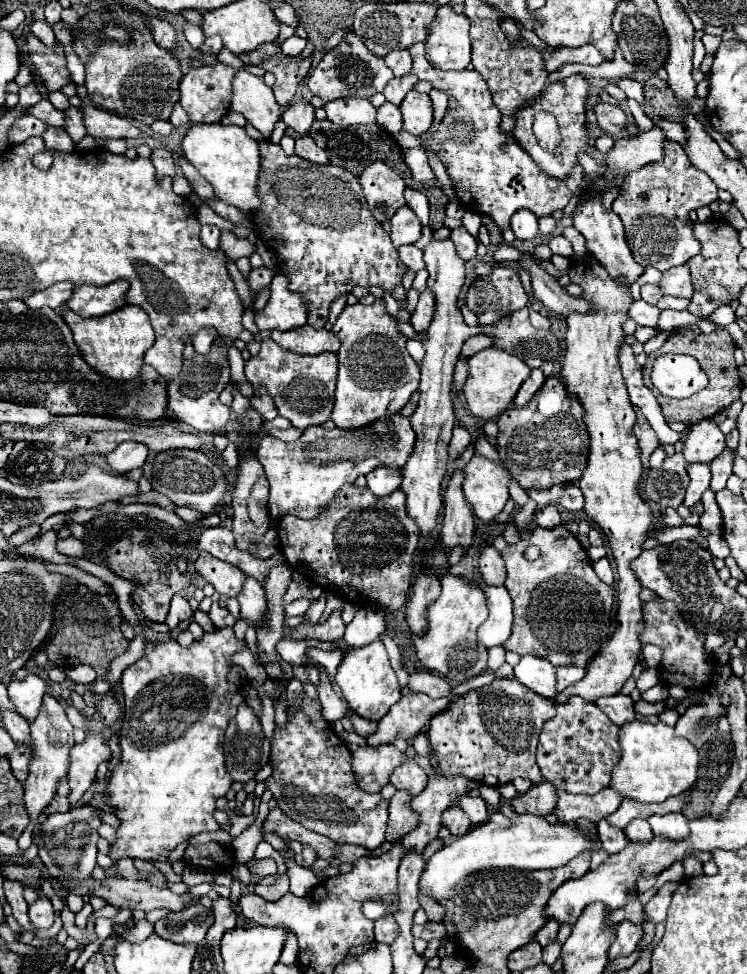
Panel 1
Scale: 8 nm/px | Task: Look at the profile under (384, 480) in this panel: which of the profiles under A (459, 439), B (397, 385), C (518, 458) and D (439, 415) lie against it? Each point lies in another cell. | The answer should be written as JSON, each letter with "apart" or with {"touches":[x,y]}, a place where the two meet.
{"A":"apart","B":"apart","C":"apart","D":{"touches":[402,478]}}

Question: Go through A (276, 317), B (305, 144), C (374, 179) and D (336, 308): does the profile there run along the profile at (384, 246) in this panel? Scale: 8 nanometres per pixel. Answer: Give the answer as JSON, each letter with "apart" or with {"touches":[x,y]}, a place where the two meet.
{"A":{"touches":[295,292]},"B":{"touches":[309,160]},"C":{"touches":[366,203]},"D":{"touches":[331,303]}}

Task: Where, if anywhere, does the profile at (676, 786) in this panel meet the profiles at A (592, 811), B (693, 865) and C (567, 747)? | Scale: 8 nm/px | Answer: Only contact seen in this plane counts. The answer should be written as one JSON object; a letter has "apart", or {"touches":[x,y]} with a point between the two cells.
{"A":{"touches":[615,791]},"B":"apart","C":{"touches":[618,756]}}

